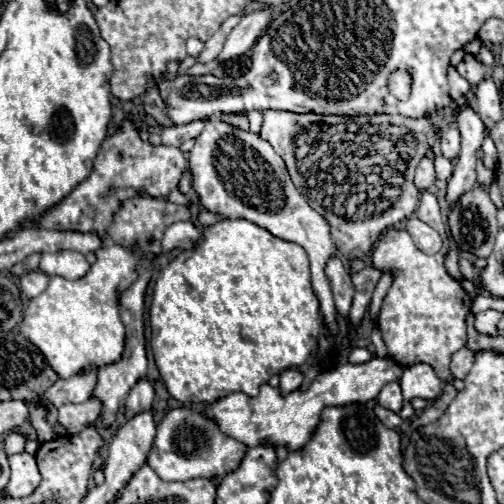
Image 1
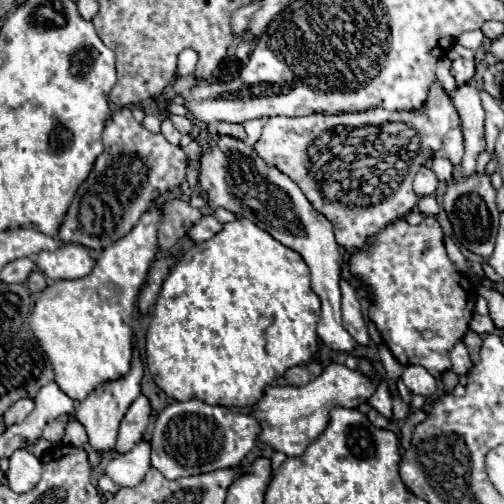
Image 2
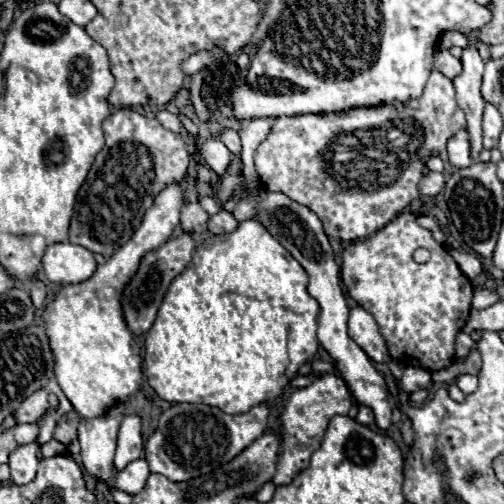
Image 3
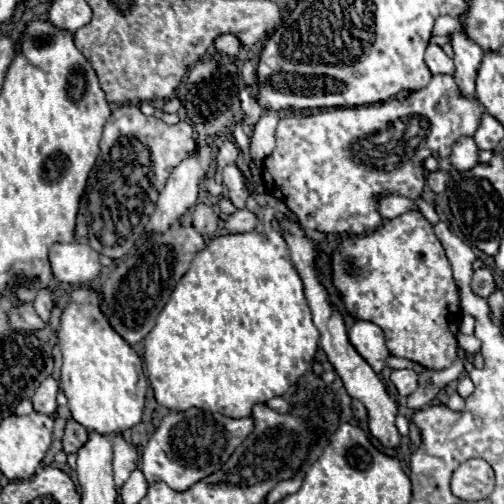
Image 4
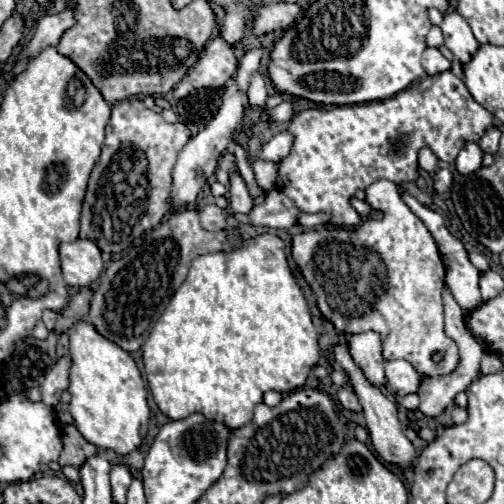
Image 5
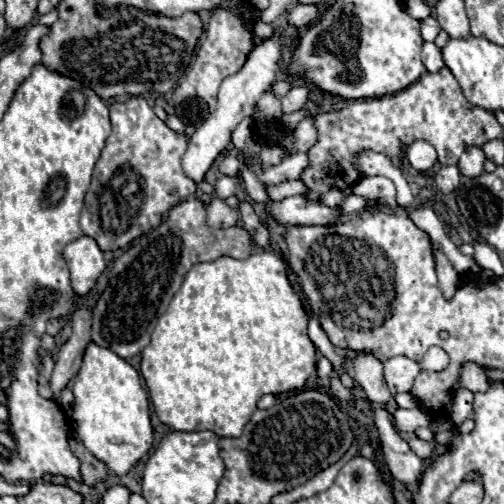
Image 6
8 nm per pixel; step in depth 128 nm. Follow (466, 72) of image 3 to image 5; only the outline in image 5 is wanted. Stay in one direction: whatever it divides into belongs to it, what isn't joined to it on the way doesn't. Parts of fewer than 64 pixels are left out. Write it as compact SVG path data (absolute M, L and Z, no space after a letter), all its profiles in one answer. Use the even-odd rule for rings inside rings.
M448 10L444 14L444 20L442 20L440 28L444 32L444 44L454 54L454 62L452 62L452 68L450 70L456 76L462 76L460 64L464 64L464 60L468 60L468 56L472 56L472 52L476 52L476 48L480 44L474 38L468 22L456 10Z

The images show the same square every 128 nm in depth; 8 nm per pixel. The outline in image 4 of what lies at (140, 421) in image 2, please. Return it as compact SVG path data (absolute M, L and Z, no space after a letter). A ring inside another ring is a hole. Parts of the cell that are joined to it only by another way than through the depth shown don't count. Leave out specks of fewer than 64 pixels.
M124 436L114 438L114 482L122 488L128 476L138 468L138 454Z

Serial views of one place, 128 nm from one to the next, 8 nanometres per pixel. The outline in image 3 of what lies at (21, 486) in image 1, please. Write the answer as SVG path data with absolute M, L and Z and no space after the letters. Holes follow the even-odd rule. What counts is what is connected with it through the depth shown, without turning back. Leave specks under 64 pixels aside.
M38 440L30 444L22 444L10 452L8 466L10 466L10 478L14 484L22 486L34 480L36 468L38 468L38 452L40 452Z

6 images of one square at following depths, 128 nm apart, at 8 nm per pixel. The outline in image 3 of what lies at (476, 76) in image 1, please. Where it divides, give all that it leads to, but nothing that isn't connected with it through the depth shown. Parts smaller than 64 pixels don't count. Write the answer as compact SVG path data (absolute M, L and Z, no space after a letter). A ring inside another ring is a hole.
M440 44L440 46L436 46L436 50L434 50L434 70L442 72L442 74L448 76L448 78L454 78L454 76L460 74L460 60L454 58L454 56L448 52L448 48L444 48L444 46Z

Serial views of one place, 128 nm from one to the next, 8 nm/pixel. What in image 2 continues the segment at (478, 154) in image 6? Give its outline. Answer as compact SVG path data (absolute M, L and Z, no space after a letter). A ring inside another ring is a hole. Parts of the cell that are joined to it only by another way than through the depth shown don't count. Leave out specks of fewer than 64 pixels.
M454 128L452 132L448 132L448 136L444 138L444 146L442 146L446 158L454 164L460 166L462 156L464 156L464 138L462 138L462 130Z

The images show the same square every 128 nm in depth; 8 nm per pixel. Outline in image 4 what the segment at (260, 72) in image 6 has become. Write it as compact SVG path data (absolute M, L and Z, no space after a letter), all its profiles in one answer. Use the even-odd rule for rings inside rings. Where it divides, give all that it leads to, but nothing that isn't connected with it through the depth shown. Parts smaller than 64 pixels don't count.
M204 142L204 144L198 144L170 174L164 190L160 192L160 198L158 198L158 204L156 204L156 212L152 214L152 220L148 222L148 228L146 232L164 232L170 228L170 224L174 224L190 206L196 204L196 198L198 198L198 184L208 176L210 168L212 168L212 162L214 162L214 156L216 156L216 150L212 148L212 144Z

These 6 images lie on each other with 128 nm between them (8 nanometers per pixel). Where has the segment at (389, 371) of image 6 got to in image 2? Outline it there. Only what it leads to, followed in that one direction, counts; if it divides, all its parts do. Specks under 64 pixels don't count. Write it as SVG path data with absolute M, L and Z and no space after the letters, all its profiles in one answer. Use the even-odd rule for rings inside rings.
M406 366L402 372L402 380L412 394L422 394L426 398L432 398L436 394L434 376L428 374L428 370L422 366Z

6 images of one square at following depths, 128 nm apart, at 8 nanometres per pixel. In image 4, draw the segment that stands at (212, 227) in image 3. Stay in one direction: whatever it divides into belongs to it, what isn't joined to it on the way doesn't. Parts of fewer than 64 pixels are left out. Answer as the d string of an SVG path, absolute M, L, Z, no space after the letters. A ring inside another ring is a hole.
M236 210L228 220L226 220L226 228L230 232L252 232L258 226L258 216L252 214L250 210Z

